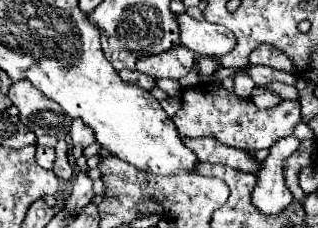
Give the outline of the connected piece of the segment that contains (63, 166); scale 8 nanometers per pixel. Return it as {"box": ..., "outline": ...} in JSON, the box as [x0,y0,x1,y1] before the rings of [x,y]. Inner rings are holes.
{"box":[53,140,73,180],"outline":[[[59,140],[55,152],[57,152],[57,160],[55,160],[55,166],[53,166],[55,176],[61,178],[61,180],[71,180],[73,170],[71,170],[69,160],[67,160],[67,142],[65,140]]]}

